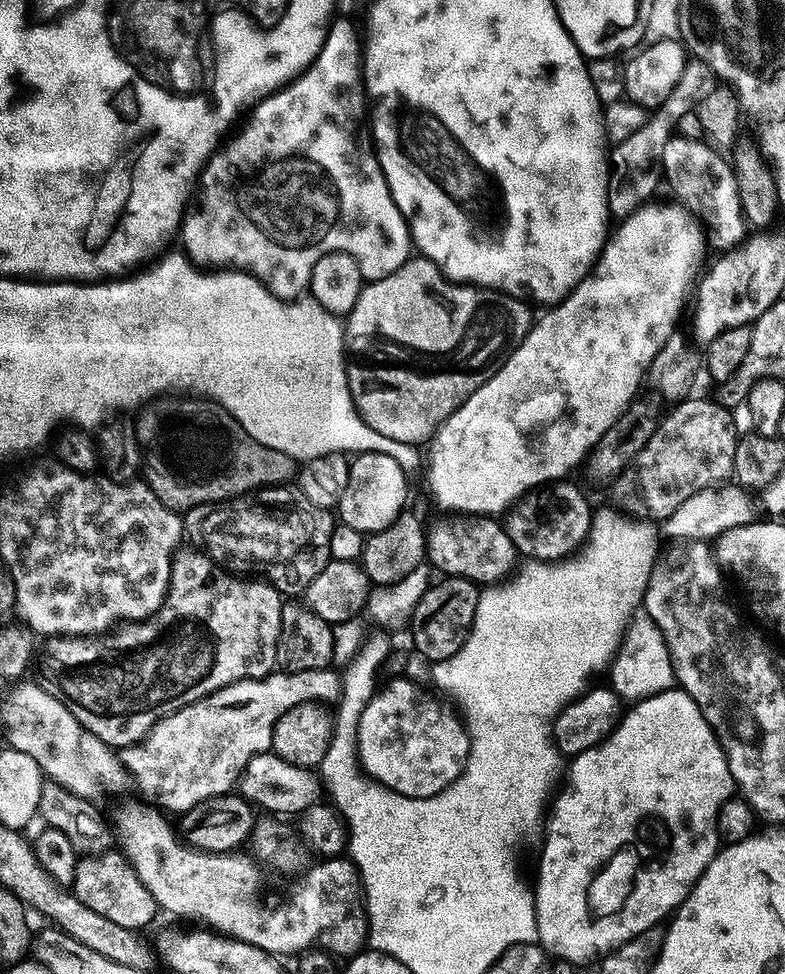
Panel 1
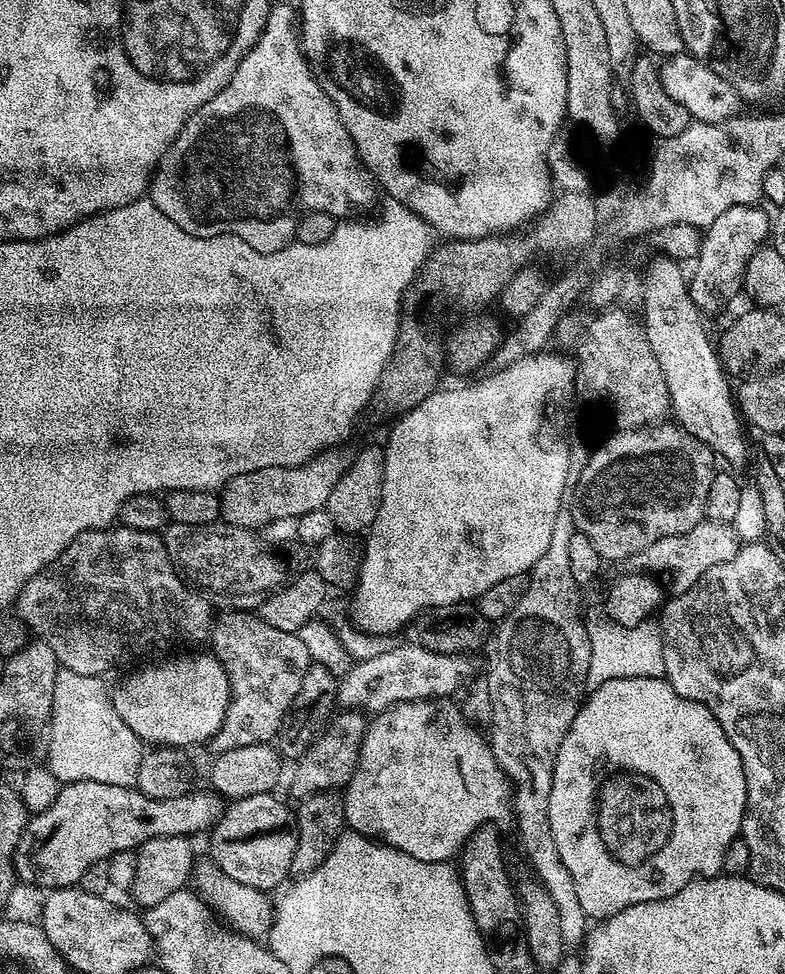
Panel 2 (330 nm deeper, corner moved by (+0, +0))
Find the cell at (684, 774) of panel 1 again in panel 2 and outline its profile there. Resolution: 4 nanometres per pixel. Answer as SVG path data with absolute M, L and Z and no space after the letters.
M618 678L606 682L602 686L598 686L595 690L587 693L586 699L576 709L576 717L570 726L570 730L566 734L566 738L562 742L562 746L556 755L554 762L554 770L552 771L552 785L550 786L550 830L554 838L554 846L558 848L558 854L566 870L570 872L570 878L574 880L574 890L578 892L578 906L582 906L584 913L589 918L607 918L618 914L622 908L634 906L641 900L661 900L669 894L682 890L684 884L688 884L694 878L707 878L717 875L718 870L724 866L724 850L725 847L732 843L733 839L741 835L740 822L742 814L746 810L746 774L742 771L740 755L738 750L732 748L732 743L724 739L724 731L722 726L716 723L716 719L712 717L708 709L701 706L697 700L686 700L672 689L671 684L661 682L657 678Z

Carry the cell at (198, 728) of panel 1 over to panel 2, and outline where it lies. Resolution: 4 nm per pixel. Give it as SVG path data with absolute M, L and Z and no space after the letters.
M419 642L402 643L378 658L355 661L348 673L338 680L338 704L344 710L363 710L368 714L379 714L396 704L432 702L435 696L452 698L468 680L472 664L467 655L447 656L431 652Z

